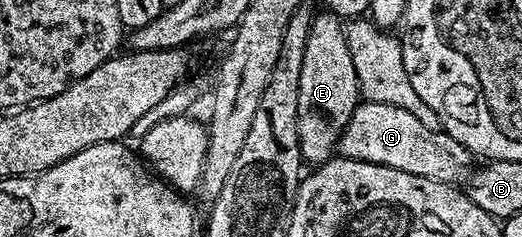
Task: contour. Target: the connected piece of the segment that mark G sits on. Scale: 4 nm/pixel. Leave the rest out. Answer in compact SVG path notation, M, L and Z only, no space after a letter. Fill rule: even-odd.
M359 102L344 133L338 138L336 151L343 159L368 161L448 184L458 181L454 179L461 180L472 167L471 151L460 145L456 137L441 129L423 125L417 117L408 113L408 109L383 103Z

